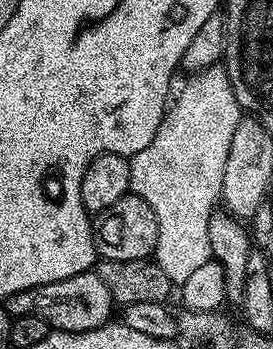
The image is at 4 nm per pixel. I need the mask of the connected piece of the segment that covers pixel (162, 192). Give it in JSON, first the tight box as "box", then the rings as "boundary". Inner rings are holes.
{"box":[130,64,241,284],"boundary":[[[209,64],[188,78],[191,79],[180,90],[178,87],[167,113],[163,115],[157,136],[148,138],[147,143],[139,147],[130,159],[130,193],[143,200],[156,217],[157,242],[153,258],[173,284],[189,280],[191,273],[201,268],[201,264],[212,261],[209,220],[221,202],[225,160],[229,156],[233,132],[237,132],[237,124],[241,120],[239,101],[237,96],[233,96],[233,84],[229,84],[229,76],[222,65]]]}

